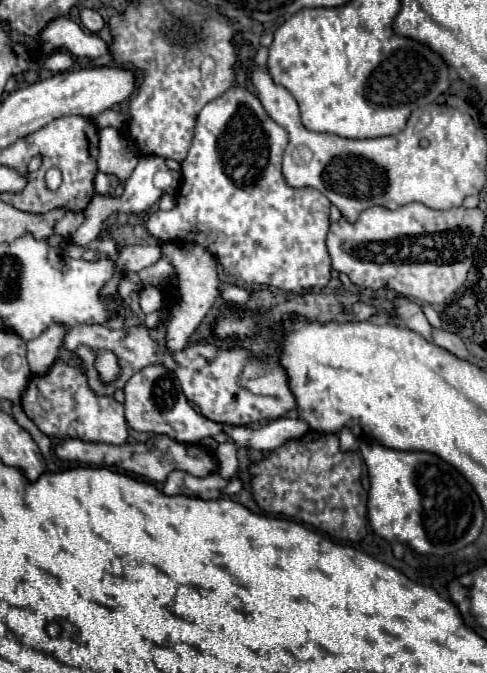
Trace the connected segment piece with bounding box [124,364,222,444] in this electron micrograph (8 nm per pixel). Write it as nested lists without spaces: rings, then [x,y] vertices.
[[[150,364],[142,370],[138,370],[124,386],[126,392],[126,422],[138,432],[154,432],[154,434],[166,434],[170,438],[176,438],[178,442],[194,444],[204,438],[214,438],[222,432],[222,424],[208,420],[200,412],[196,412],[190,402],[186,400],[182,388],[178,386],[178,380],[174,372],[164,364]]]

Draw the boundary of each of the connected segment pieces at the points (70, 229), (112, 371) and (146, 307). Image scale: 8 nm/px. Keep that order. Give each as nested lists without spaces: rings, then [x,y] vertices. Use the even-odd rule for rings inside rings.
[[[66,211],[62,220],[56,223],[54,233],[71,237],[73,233],[82,225],[85,218],[82,212]]]
[[[100,352],[96,358],[96,368],[104,382],[112,382],[118,378],[118,364],[116,364],[116,356],[112,352]]]
[[[144,286],[140,290],[140,306],[144,310],[144,314],[150,314],[154,310],[164,308],[164,292],[160,286]]]

